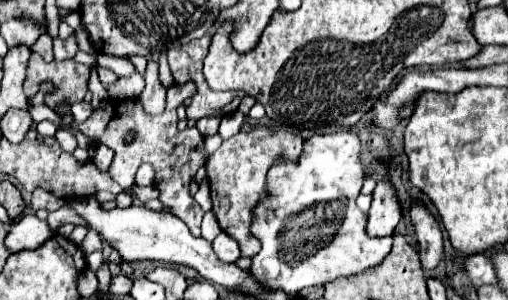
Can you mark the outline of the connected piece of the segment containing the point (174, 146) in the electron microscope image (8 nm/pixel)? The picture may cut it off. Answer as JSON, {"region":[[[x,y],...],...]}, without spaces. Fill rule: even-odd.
{"region":[[[188,82],[182,86],[171,86],[167,89],[167,101],[164,114],[152,116],[146,114],[138,98],[126,98],[126,100],[106,100],[98,110],[92,112],[92,116],[80,124],[72,122],[72,128],[88,136],[94,144],[106,144],[112,148],[114,160],[110,164],[110,176],[122,186],[132,184],[136,170],[140,164],[150,162],[156,168],[156,188],[160,190],[160,202],[166,212],[178,216],[194,236],[200,236],[200,222],[202,222],[202,208],[198,202],[190,196],[190,182],[196,176],[198,168],[202,168],[208,160],[208,152],[204,148],[204,136],[198,132],[198,128],[186,128],[178,130],[178,116],[176,108],[182,100],[191,98],[196,94],[194,82]],[[128,130],[136,132],[136,140],[132,144],[124,144],[124,134]],[[180,132],[180,134],[178,134]]]}

